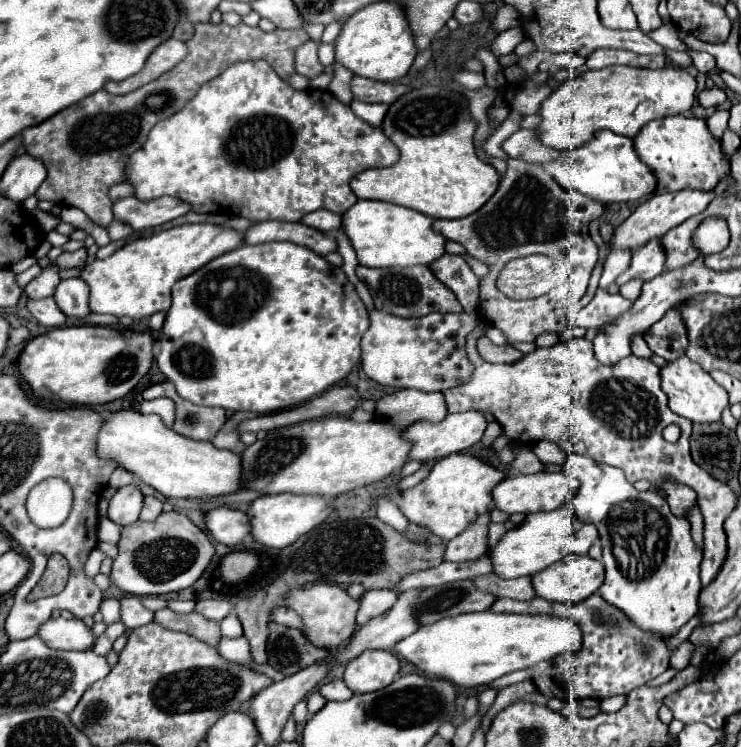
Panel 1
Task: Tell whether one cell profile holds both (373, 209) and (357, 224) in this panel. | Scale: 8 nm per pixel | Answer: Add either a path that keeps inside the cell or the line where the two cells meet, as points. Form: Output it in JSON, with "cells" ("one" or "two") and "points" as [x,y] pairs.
{"cells":"one","points":[[354,221]]}

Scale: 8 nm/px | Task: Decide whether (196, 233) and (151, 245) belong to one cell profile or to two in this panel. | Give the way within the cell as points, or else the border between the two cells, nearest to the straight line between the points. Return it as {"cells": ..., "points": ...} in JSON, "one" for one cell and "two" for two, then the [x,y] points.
{"cells":"one","points":[[173,244]]}

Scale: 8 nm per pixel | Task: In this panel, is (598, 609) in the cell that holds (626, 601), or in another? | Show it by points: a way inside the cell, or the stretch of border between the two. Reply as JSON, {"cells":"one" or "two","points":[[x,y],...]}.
{"cells":"two","points":[[598,592],[609,605],[621,610],[621,613],[624,613],[625,617],[628,617],[628,620],[634,626],[637,626],[637,629],[667,639]]}

